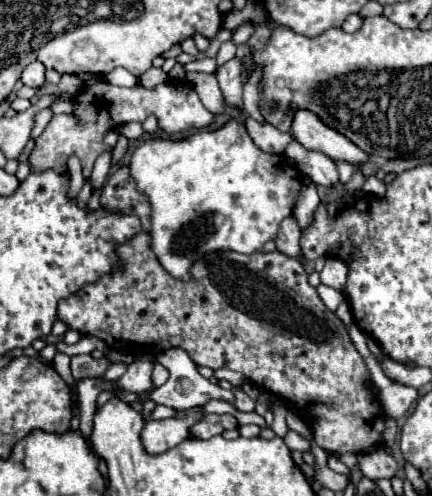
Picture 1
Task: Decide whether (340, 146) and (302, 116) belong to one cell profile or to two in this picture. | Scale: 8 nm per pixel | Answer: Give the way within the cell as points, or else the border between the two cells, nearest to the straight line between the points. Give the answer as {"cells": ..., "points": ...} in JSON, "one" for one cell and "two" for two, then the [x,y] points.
{"cells":"one","points":[[321,133]]}

